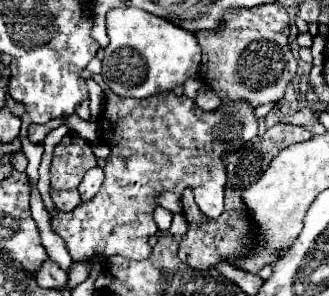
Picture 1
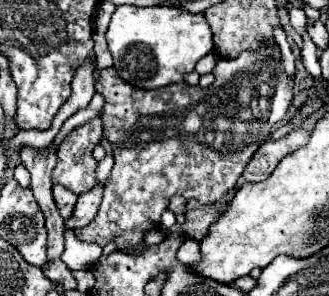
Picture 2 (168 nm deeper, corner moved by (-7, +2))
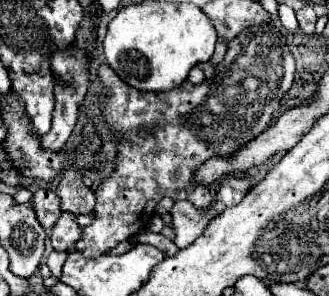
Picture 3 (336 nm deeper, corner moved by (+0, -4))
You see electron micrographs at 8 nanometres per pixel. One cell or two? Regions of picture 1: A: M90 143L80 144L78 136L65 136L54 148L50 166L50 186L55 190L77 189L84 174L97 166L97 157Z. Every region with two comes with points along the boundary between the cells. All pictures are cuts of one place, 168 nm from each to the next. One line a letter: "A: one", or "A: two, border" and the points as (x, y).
A: one

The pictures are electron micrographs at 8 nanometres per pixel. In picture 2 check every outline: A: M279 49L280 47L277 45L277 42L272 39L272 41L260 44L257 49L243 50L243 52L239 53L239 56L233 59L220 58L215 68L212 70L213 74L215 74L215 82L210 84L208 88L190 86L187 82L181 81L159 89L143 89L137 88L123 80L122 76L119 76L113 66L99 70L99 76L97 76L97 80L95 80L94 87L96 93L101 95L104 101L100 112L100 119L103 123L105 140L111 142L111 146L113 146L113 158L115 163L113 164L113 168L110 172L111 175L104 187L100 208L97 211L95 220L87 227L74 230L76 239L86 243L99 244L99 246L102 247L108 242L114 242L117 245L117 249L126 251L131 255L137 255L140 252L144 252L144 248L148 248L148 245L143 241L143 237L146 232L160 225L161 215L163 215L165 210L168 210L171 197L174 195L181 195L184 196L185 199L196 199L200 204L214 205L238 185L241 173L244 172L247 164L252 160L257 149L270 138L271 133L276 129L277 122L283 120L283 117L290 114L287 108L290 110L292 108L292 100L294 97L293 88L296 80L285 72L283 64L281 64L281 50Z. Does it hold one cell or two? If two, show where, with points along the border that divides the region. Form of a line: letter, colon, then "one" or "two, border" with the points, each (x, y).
A: one

